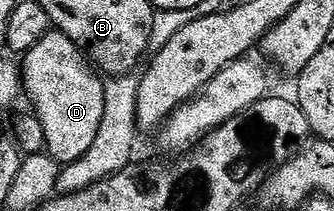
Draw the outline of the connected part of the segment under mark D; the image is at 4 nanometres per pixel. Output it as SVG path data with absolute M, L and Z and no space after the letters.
M47 38L23 55L21 63L21 81L25 97L34 106L33 113L42 124L45 151L61 165L78 160L79 156L94 144L102 115L105 111L105 81L93 68L74 43L65 38Z

